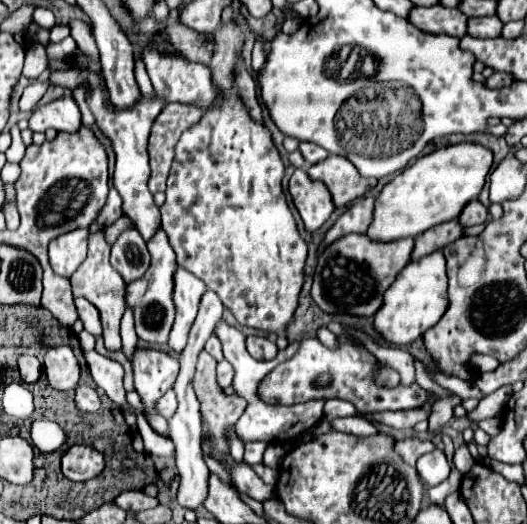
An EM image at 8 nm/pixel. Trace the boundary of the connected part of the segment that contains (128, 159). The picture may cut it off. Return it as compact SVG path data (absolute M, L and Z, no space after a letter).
M71 65L69 71L53 71L51 73L51 83L63 85L67 89L77 87L79 83L87 81L91 85L91 95L89 95L89 107L95 115L97 125L101 127L101 131L111 139L115 155L117 155L117 163L115 163L115 175L113 175L113 185L119 191L121 199L123 199L123 215L129 217L135 223L135 229L141 233L141 237L145 241L151 241L153 235L161 229L159 223L159 207L153 201L151 191L147 189L147 175L149 171L149 163L147 163L147 139L149 139L149 131L151 125L155 121L155 117L161 113L161 109L165 107L165 101L159 101L159 97L155 97L153 101L149 99L141 99L135 109L127 109L127 111L107 111L103 101L107 97L107 91L103 89L103 77L85 71L79 65Z

